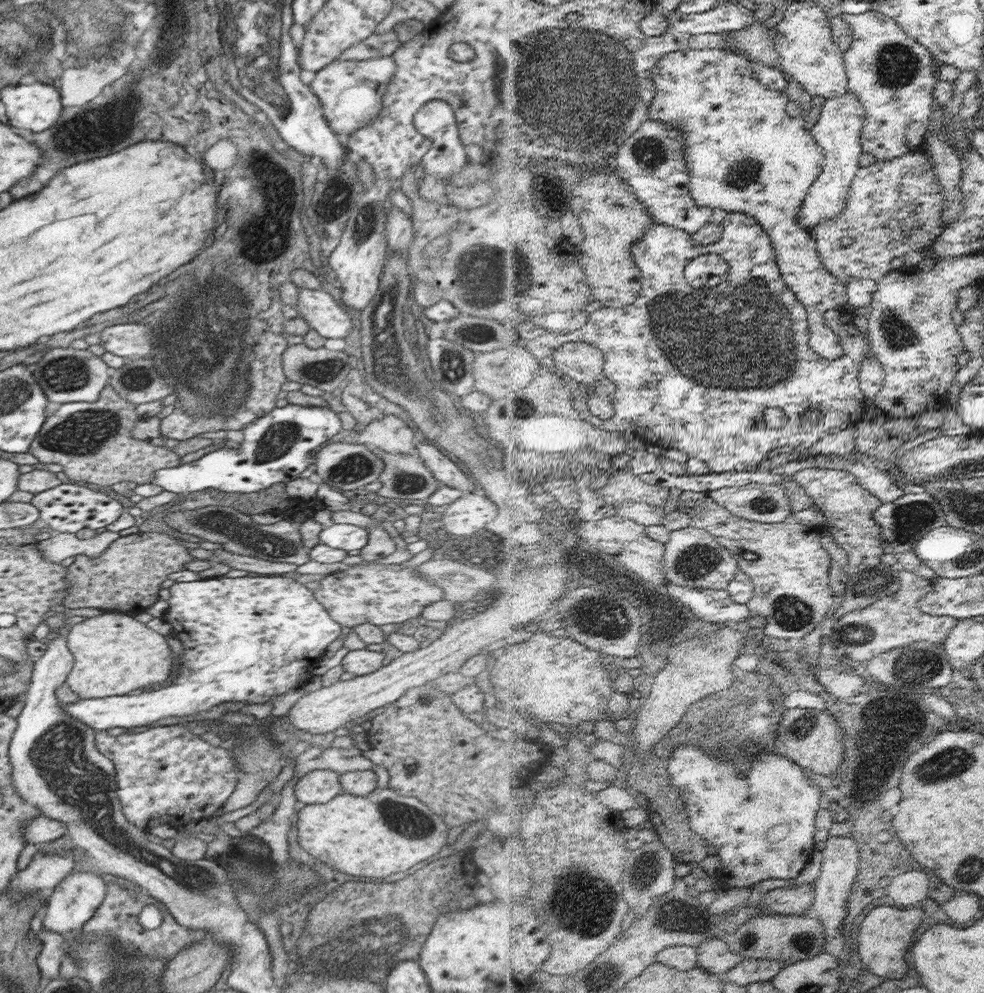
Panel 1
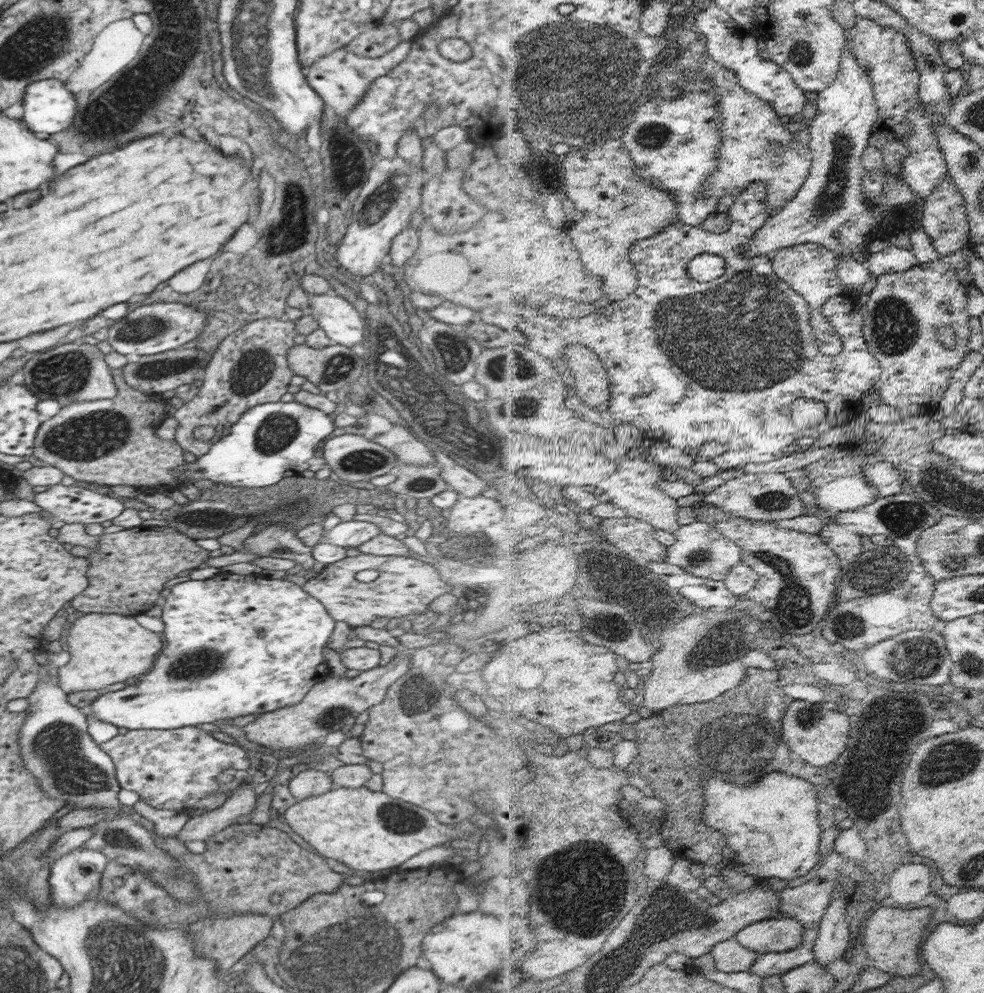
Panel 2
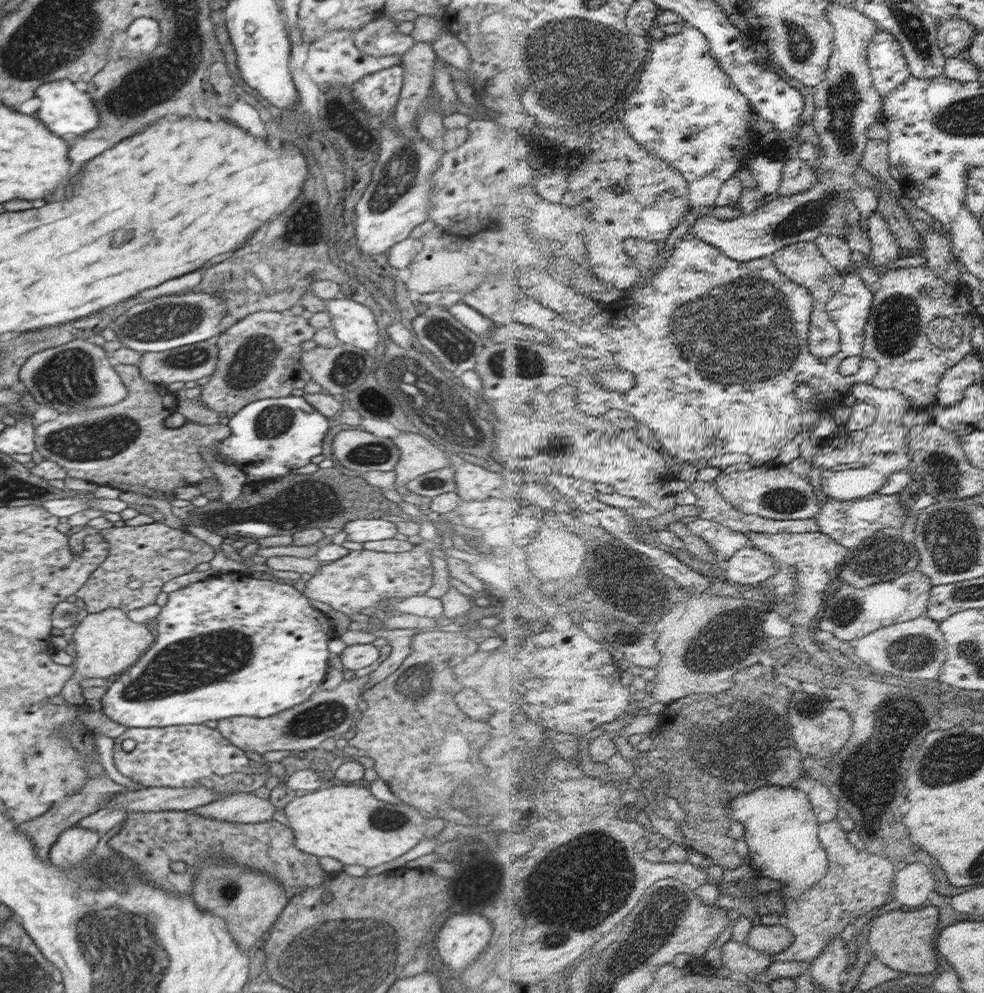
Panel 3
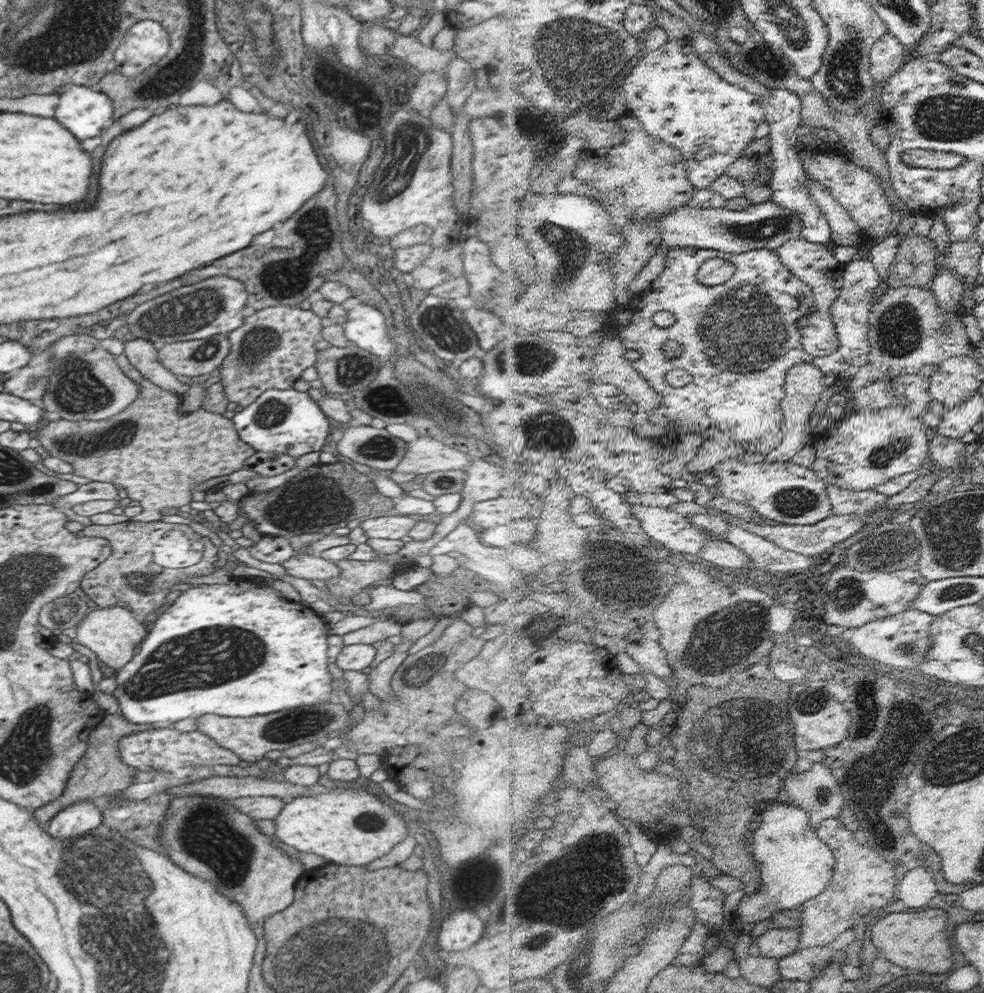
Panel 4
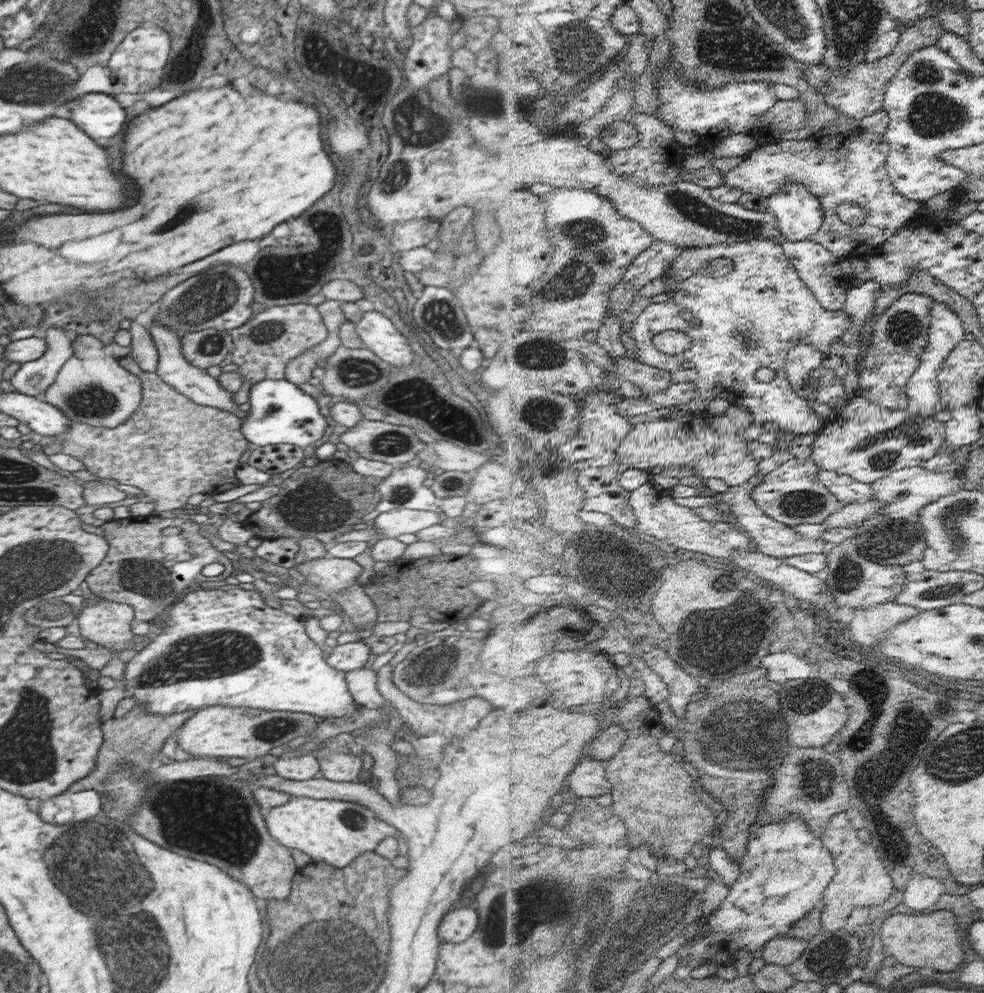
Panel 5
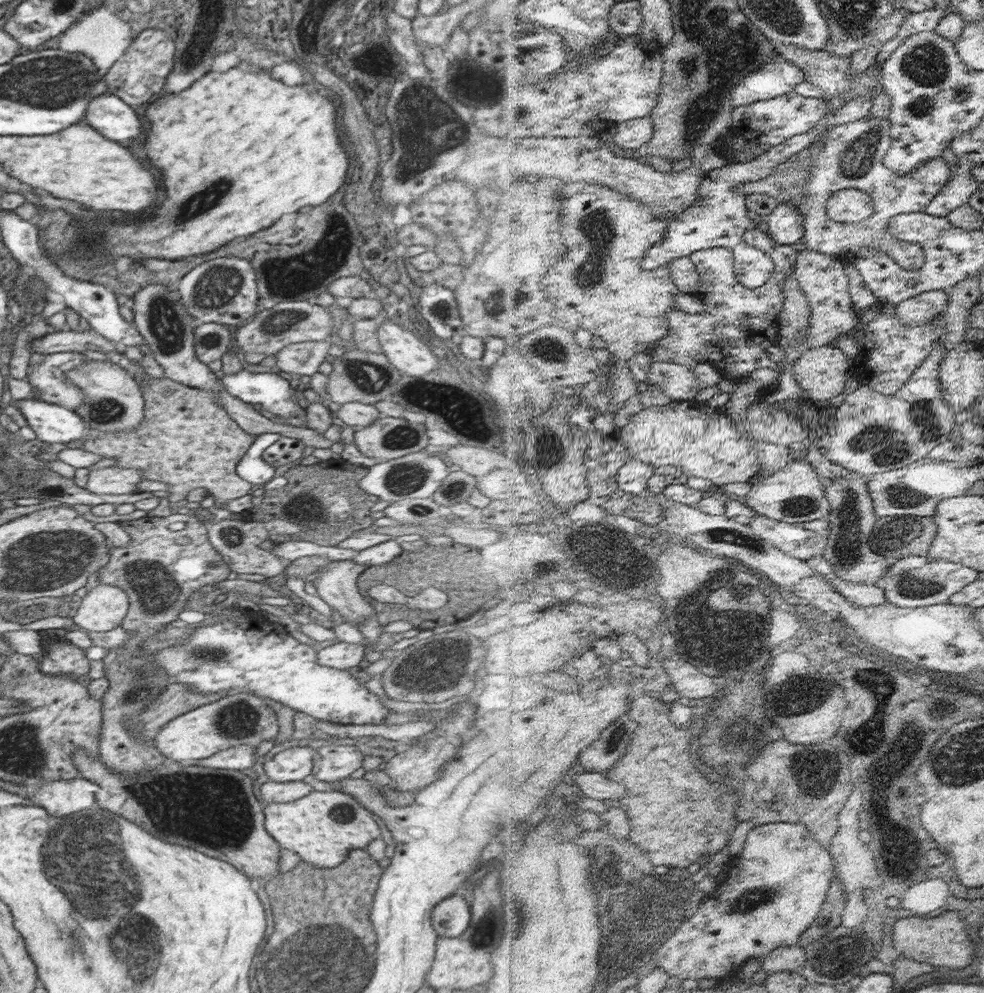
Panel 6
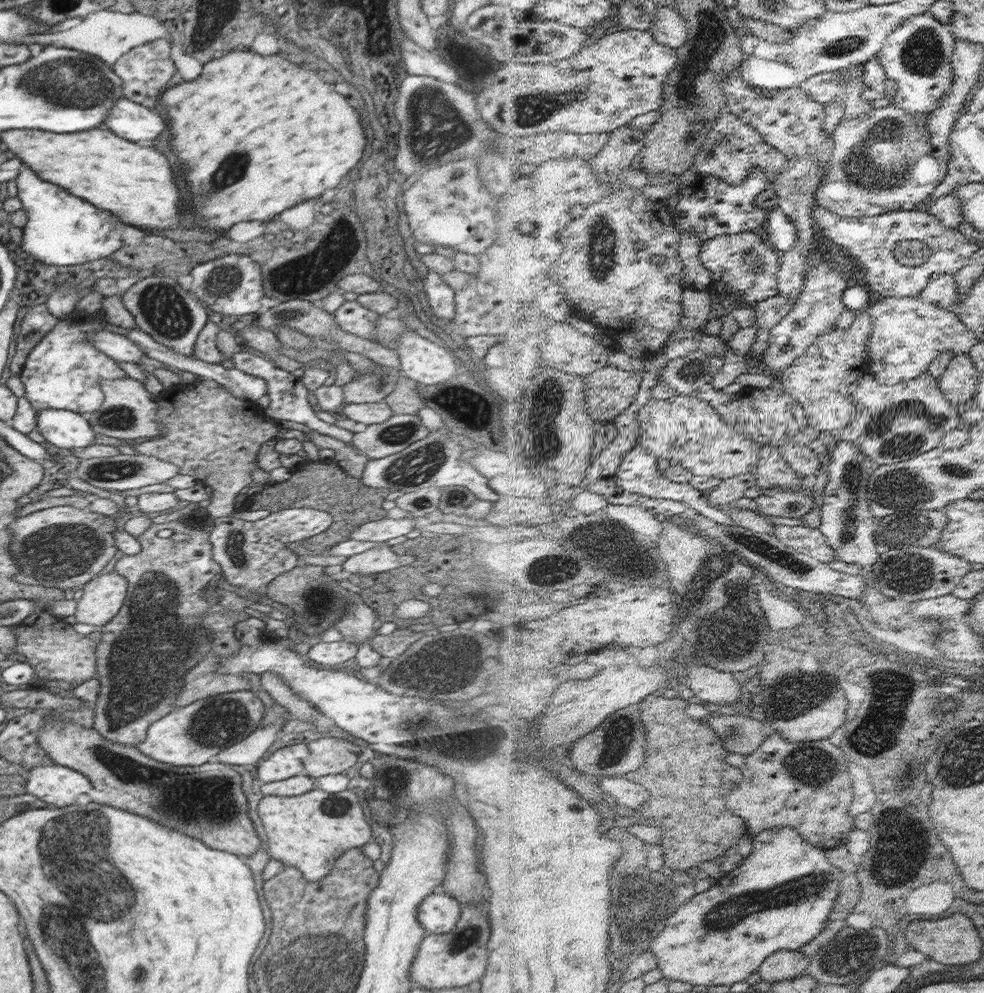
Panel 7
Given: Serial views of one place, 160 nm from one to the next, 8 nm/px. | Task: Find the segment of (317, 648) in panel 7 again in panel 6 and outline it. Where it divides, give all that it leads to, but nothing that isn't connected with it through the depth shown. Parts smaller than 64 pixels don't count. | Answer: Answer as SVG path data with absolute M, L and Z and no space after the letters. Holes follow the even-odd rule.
M355 641L340 642L316 652L316 662L330 668L347 671L352 666L364 665L366 645Z

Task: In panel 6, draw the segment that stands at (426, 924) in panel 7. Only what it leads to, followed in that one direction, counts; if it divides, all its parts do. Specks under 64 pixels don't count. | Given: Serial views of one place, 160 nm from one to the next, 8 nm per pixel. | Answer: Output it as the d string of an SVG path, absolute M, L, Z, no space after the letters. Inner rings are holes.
M454 894L433 908L431 925L440 937L452 938L460 936L469 927L471 918L471 906Z

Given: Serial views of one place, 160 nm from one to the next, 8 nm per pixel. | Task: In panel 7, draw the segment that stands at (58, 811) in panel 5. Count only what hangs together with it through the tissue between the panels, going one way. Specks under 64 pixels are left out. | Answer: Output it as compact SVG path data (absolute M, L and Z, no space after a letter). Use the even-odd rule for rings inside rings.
M58 764L32 768L26 783L28 794L58 808L74 805L78 796L92 787L84 774Z

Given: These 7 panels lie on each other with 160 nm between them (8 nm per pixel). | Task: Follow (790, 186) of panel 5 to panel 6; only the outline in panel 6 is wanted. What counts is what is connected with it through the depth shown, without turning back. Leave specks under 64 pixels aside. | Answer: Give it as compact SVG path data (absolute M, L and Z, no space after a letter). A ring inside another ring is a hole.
M781 206L769 216L769 228L775 241L791 245L805 237L807 217L796 206Z

